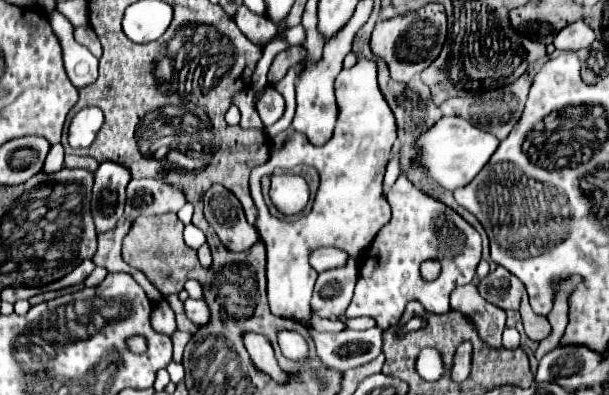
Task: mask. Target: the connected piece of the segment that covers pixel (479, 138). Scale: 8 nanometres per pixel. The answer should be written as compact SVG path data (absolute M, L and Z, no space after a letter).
M443 117L433 127L423 133L415 133L417 149L421 149L419 165L431 177L437 179L445 189L455 191L457 187L465 187L491 159L491 155L499 147L499 139L487 131L477 129L463 117Z

